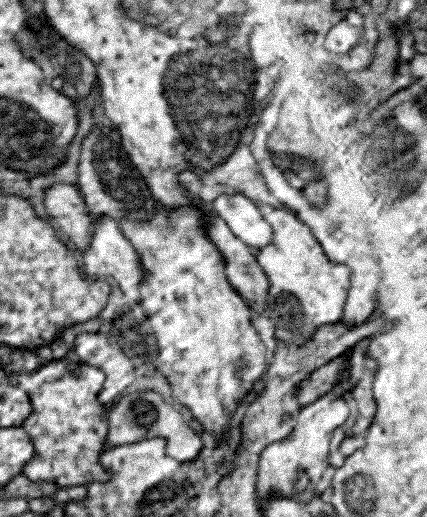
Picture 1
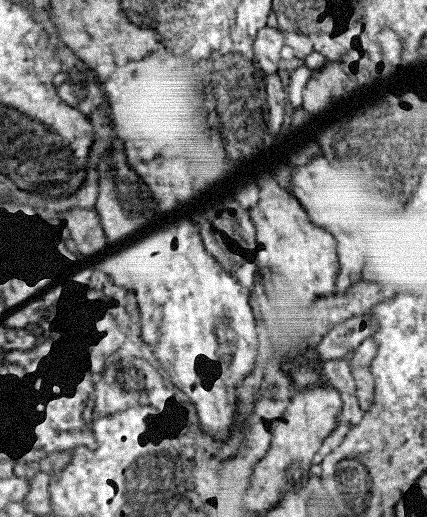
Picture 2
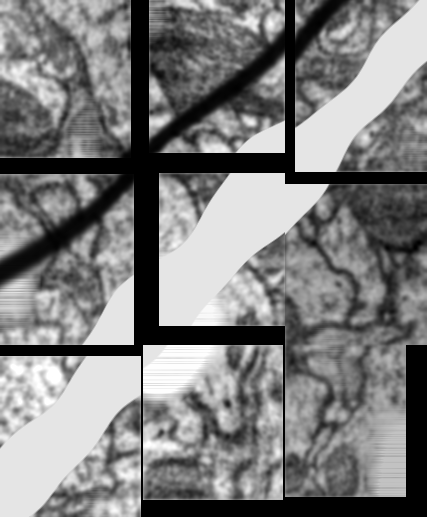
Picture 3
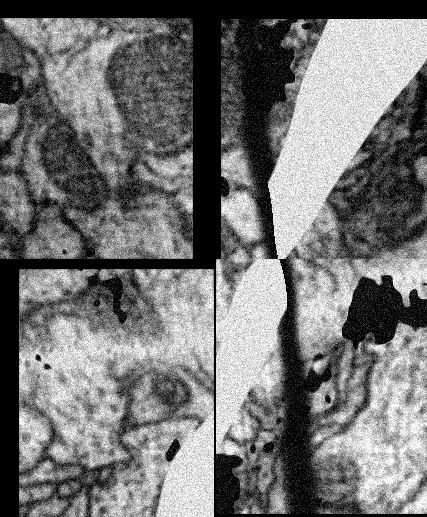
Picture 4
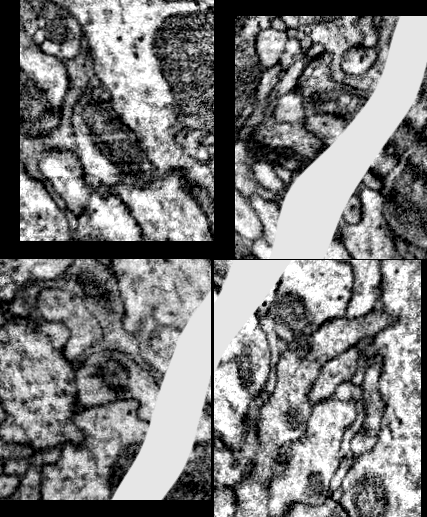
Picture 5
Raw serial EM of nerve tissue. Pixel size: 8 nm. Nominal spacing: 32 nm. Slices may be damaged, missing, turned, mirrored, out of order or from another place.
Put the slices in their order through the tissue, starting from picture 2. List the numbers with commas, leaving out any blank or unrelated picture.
2, 3, 5, 1, 4

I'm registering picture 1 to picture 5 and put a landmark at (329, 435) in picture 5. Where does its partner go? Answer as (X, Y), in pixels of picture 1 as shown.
(320, 436)

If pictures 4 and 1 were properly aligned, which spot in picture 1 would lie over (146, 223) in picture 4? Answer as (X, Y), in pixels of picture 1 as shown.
(184, 230)

